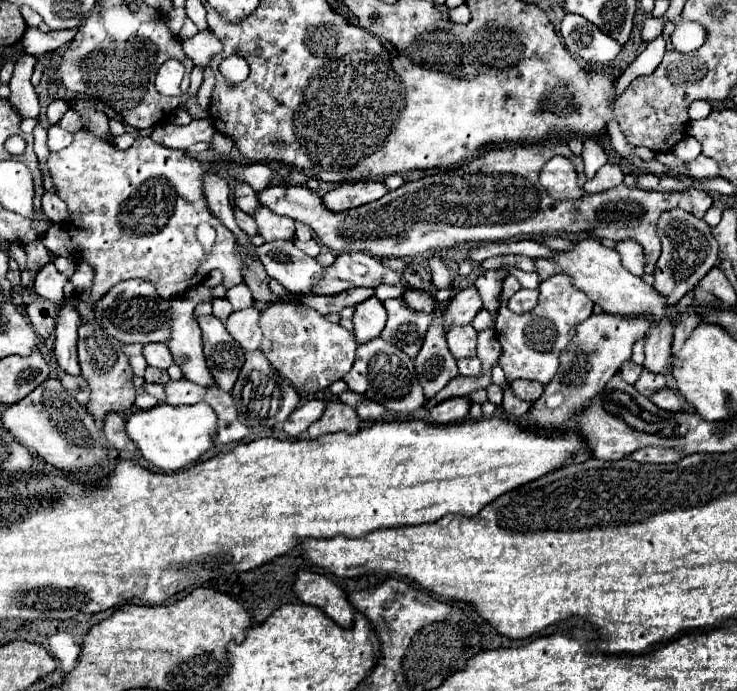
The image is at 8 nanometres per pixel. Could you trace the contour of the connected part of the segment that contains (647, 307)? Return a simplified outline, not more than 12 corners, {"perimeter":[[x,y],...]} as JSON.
{"perimeter":[[581,239],[535,259],[539,281],[567,273],[605,313],[679,321],[615,249]]}

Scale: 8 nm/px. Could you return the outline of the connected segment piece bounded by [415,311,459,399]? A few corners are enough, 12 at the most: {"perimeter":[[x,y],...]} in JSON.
{"perimeter":[[435,313],[415,371],[427,399],[457,377],[457,361]]}

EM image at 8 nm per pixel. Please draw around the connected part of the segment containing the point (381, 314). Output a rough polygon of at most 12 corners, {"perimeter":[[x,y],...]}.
{"perimeter":[[375,297],[355,305],[357,343],[379,337],[387,321]]}

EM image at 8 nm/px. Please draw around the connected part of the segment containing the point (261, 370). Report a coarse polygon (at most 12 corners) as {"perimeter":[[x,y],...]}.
{"perimeter":[[261,351],[245,355],[231,395],[241,423],[275,427],[297,389]]}

